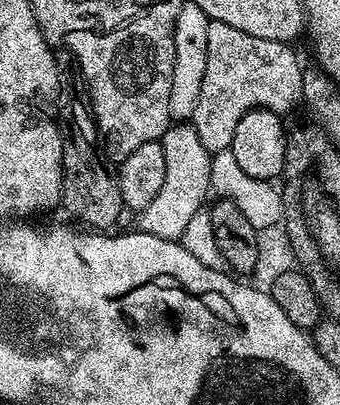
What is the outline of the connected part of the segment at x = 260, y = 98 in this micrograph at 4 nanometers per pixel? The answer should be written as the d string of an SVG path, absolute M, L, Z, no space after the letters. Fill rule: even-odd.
M211 21L208 27L208 63L204 63L204 83L200 83L200 99L192 124L200 143L213 155L229 149L236 123L252 109L267 109L287 115L302 101L302 71L298 57L285 41L256 39L228 27L228 23Z

